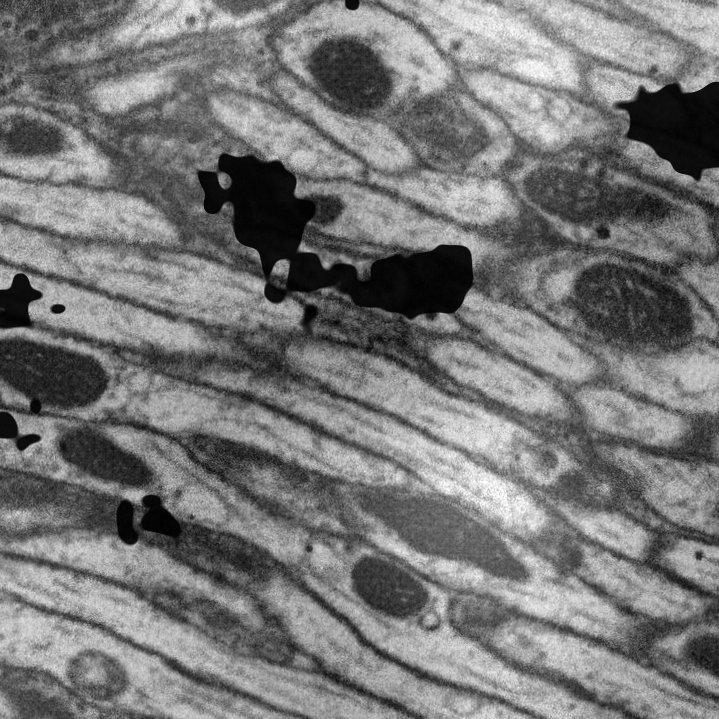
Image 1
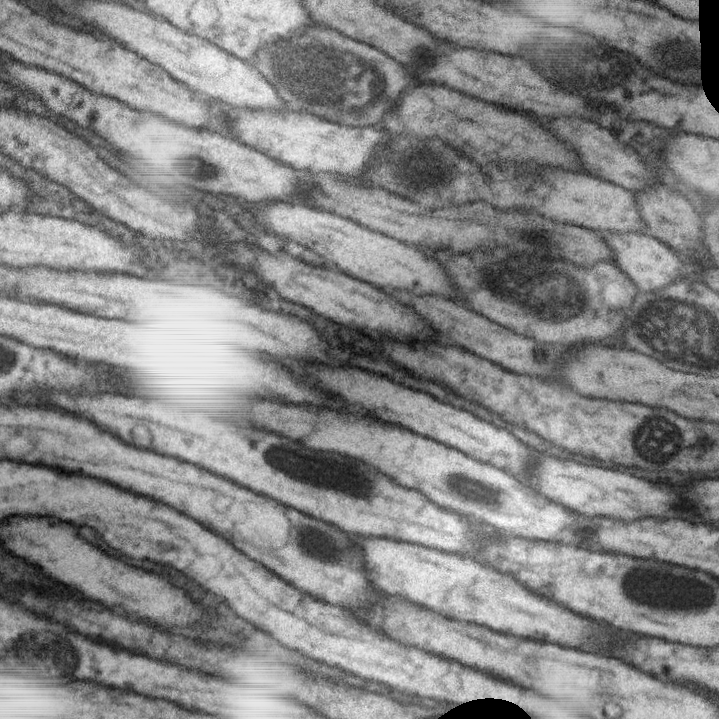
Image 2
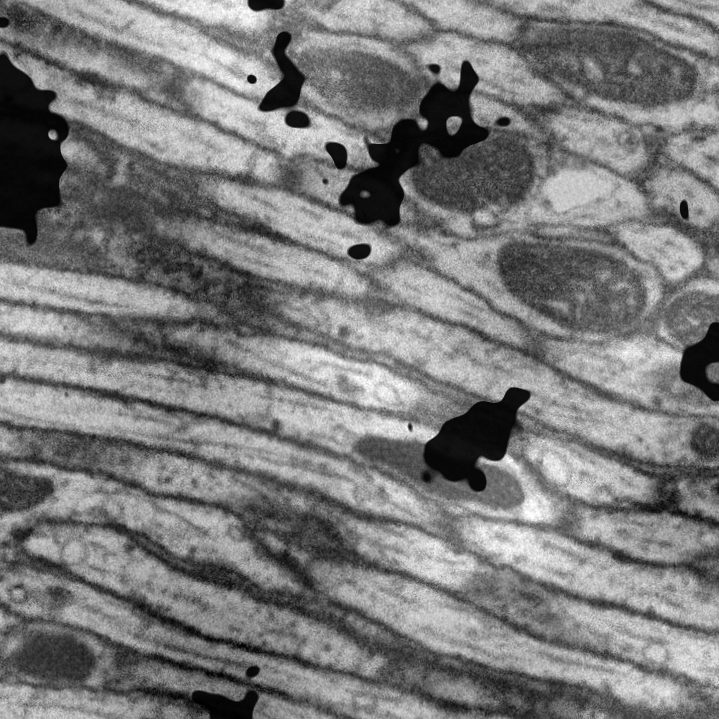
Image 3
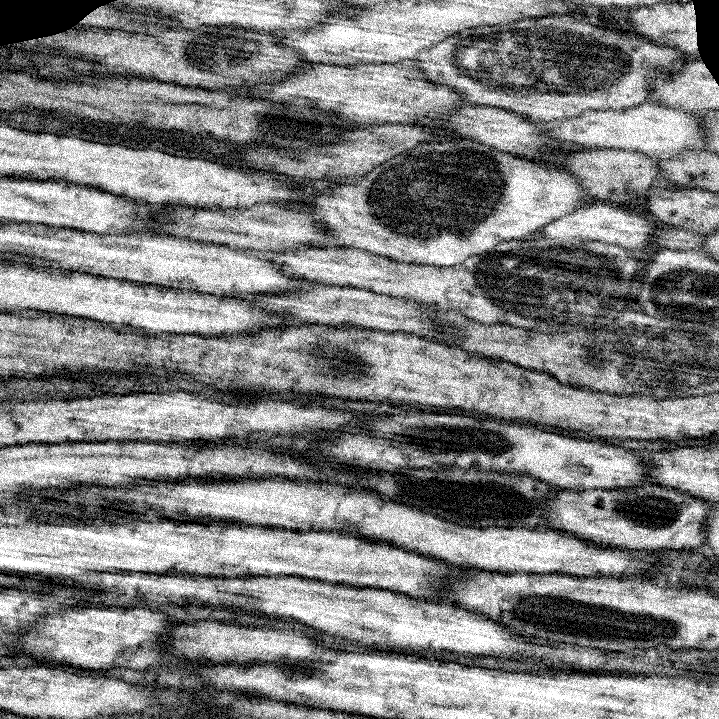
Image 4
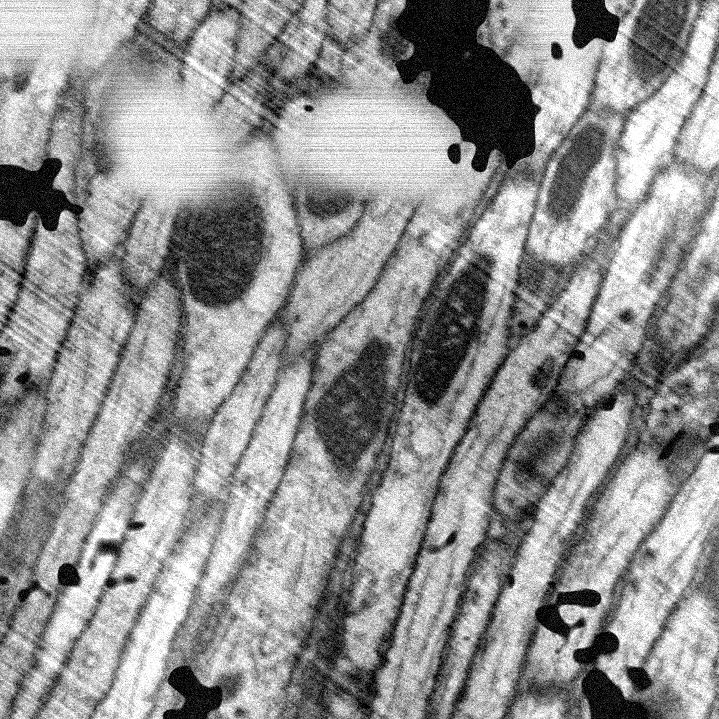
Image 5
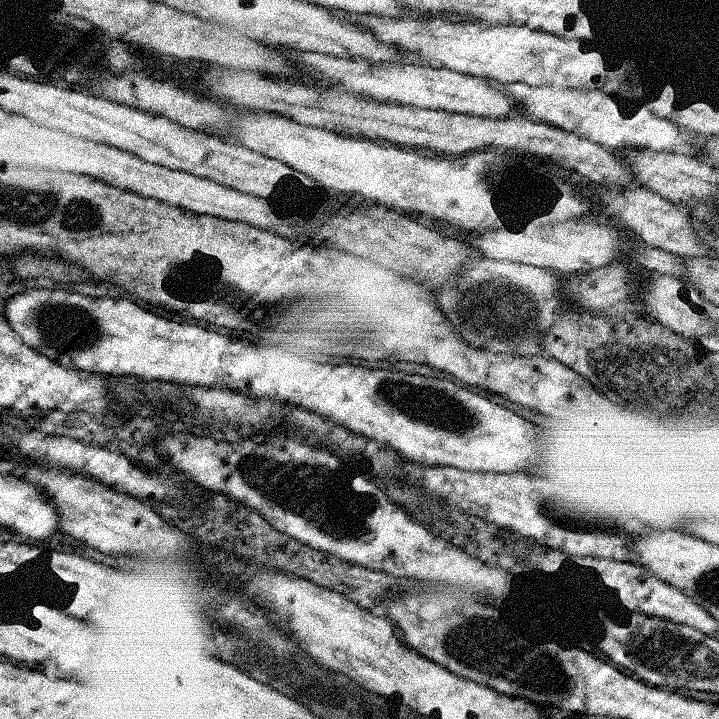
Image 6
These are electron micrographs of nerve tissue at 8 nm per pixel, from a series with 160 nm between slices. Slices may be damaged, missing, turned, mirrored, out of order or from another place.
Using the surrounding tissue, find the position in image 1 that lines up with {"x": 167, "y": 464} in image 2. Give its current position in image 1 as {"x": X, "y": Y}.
{"x": 239, "y": 495}

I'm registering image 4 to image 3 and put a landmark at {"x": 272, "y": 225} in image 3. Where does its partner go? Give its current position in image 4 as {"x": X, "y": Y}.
{"x": 255, "y": 289}

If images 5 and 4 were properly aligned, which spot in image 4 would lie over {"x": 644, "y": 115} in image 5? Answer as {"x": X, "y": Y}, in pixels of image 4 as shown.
{"x": 678, "y": 557}

